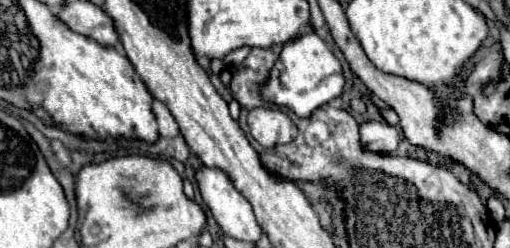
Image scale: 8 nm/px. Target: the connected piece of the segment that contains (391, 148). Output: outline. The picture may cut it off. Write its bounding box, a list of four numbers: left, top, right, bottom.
[361,121,397,153]

